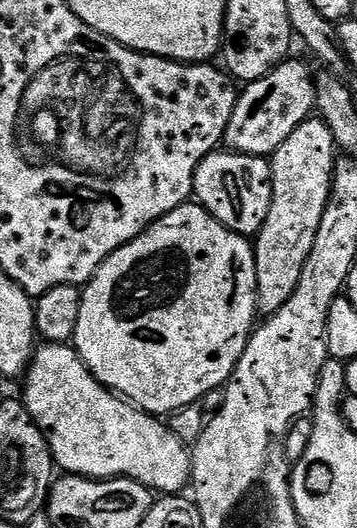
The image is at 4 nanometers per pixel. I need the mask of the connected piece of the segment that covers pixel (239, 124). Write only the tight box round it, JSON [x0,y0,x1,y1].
[223,58,315,158]

